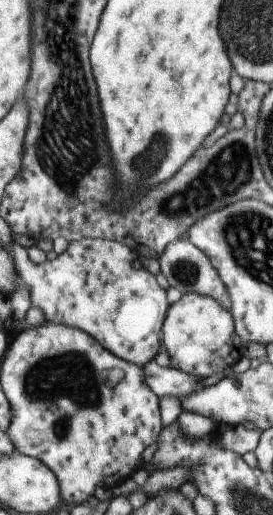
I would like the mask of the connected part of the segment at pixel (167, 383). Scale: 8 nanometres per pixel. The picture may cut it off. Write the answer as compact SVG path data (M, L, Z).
M155 360L148 362L144 369L147 383L161 398L163 396L177 396L181 399L197 391L197 377L182 372L180 369L164 368Z

